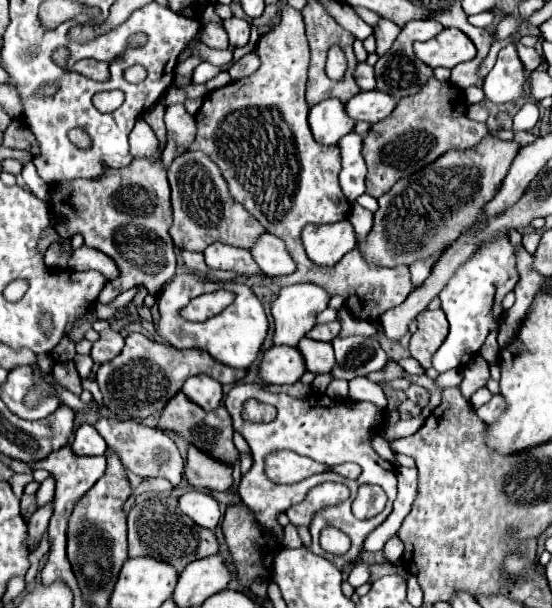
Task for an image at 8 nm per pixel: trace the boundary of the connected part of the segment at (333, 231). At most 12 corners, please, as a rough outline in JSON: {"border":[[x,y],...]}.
{"border":[[348,220],[310,224],[302,244],[314,264],[334,266],[356,248]]}

